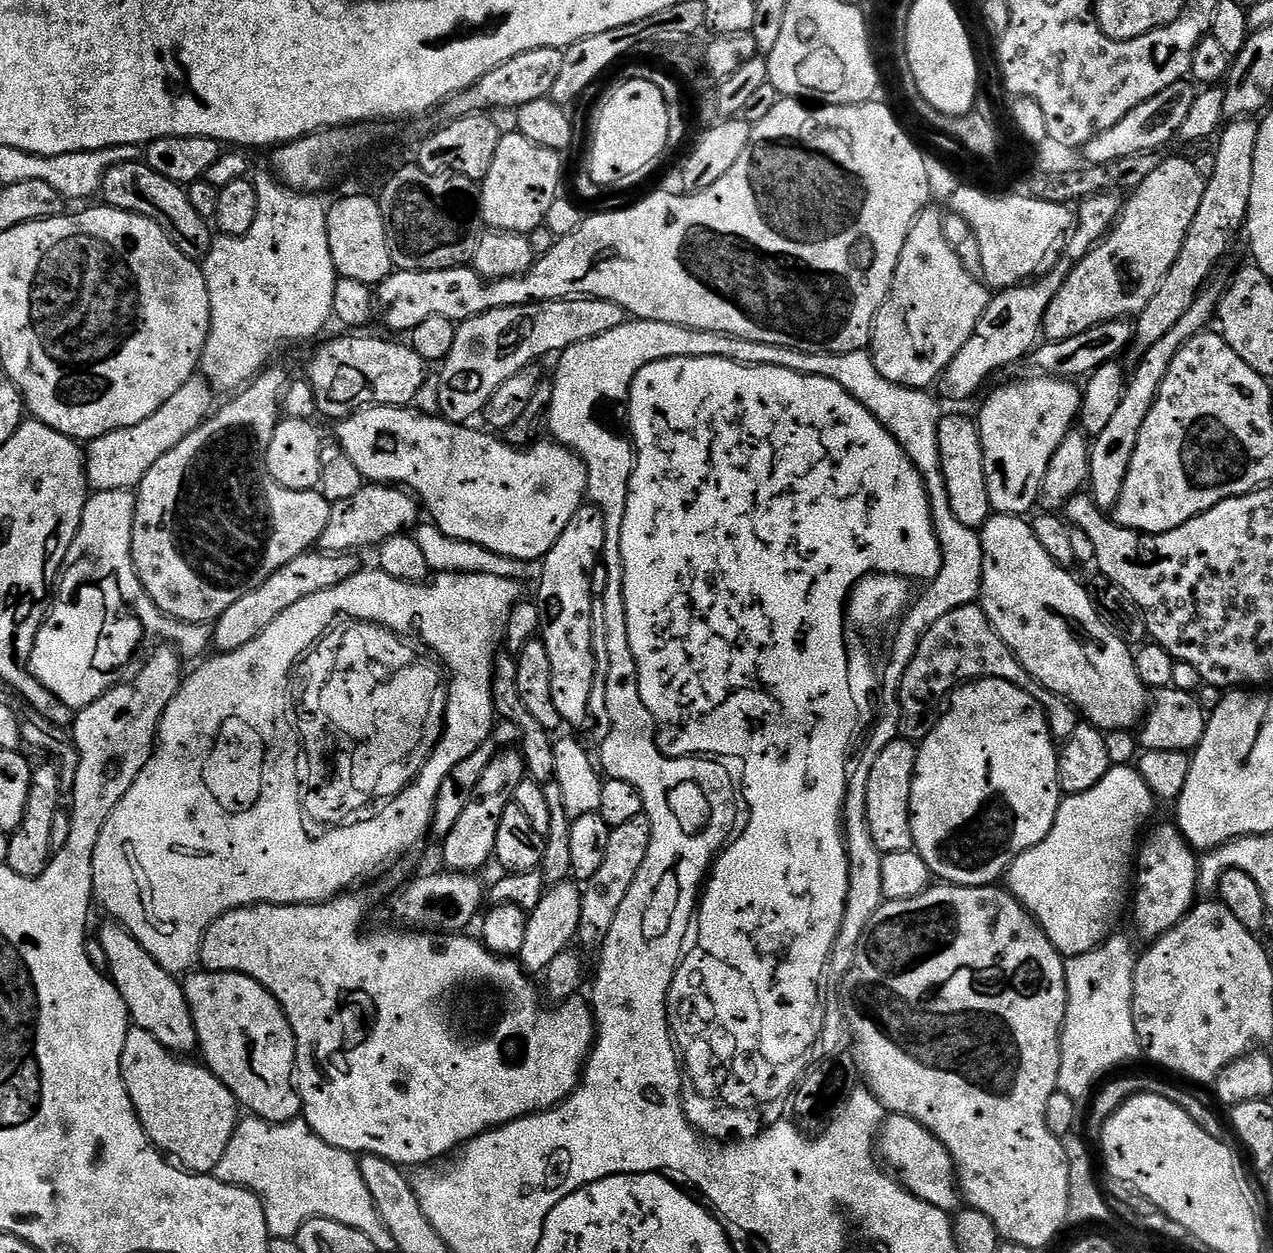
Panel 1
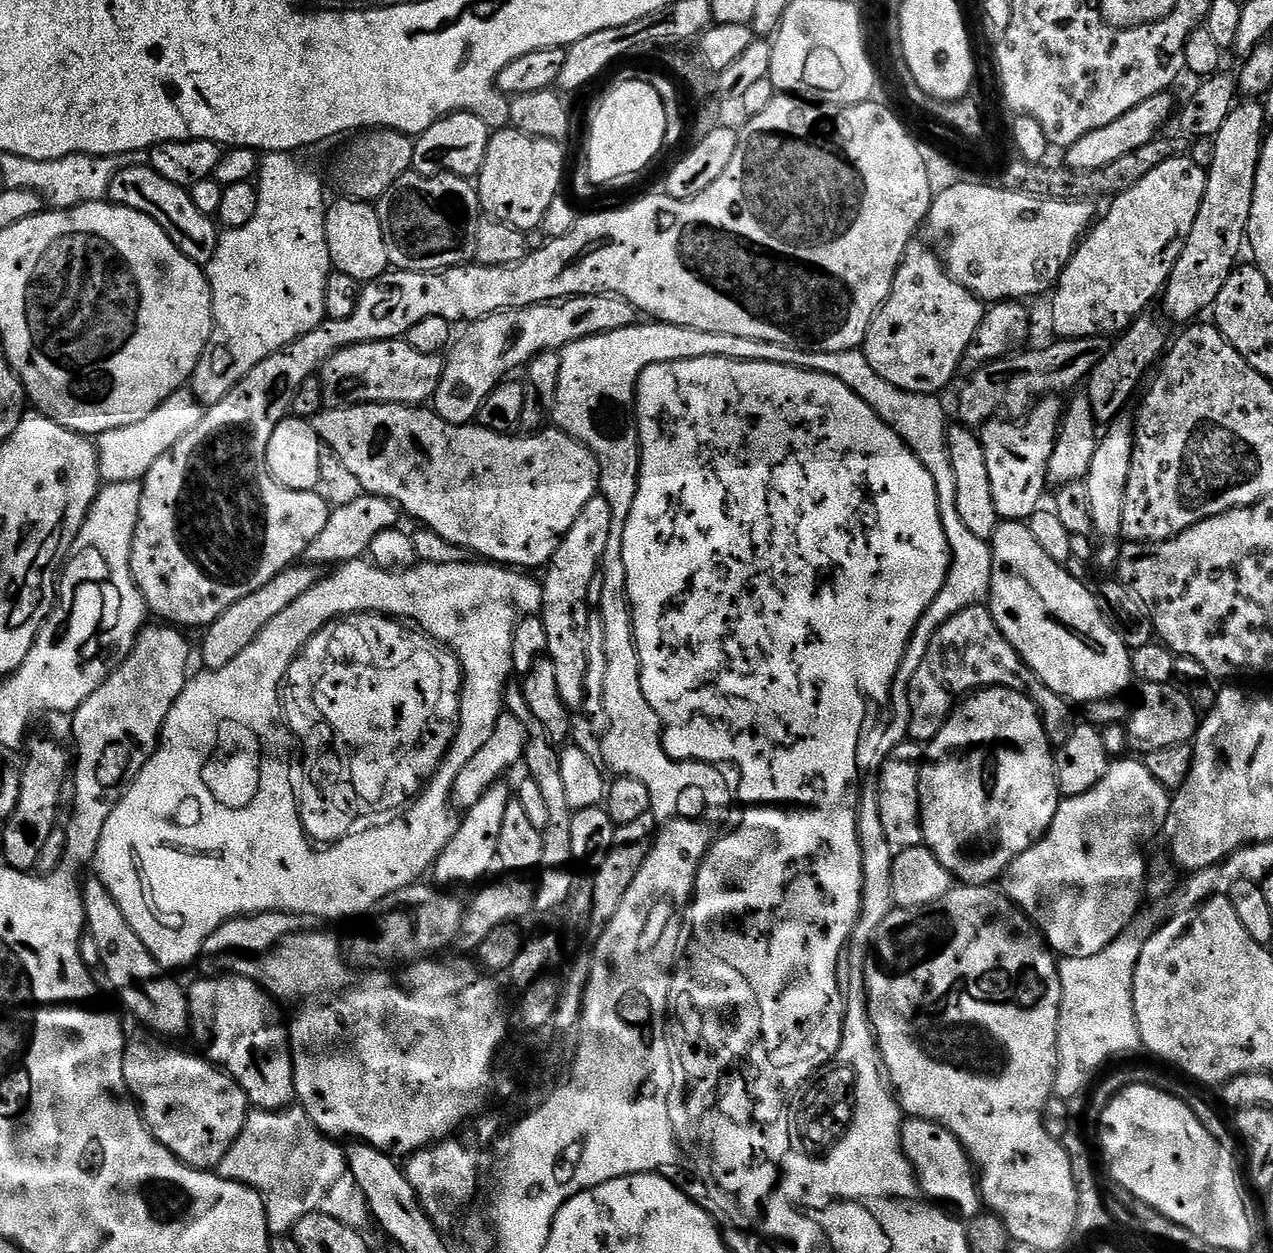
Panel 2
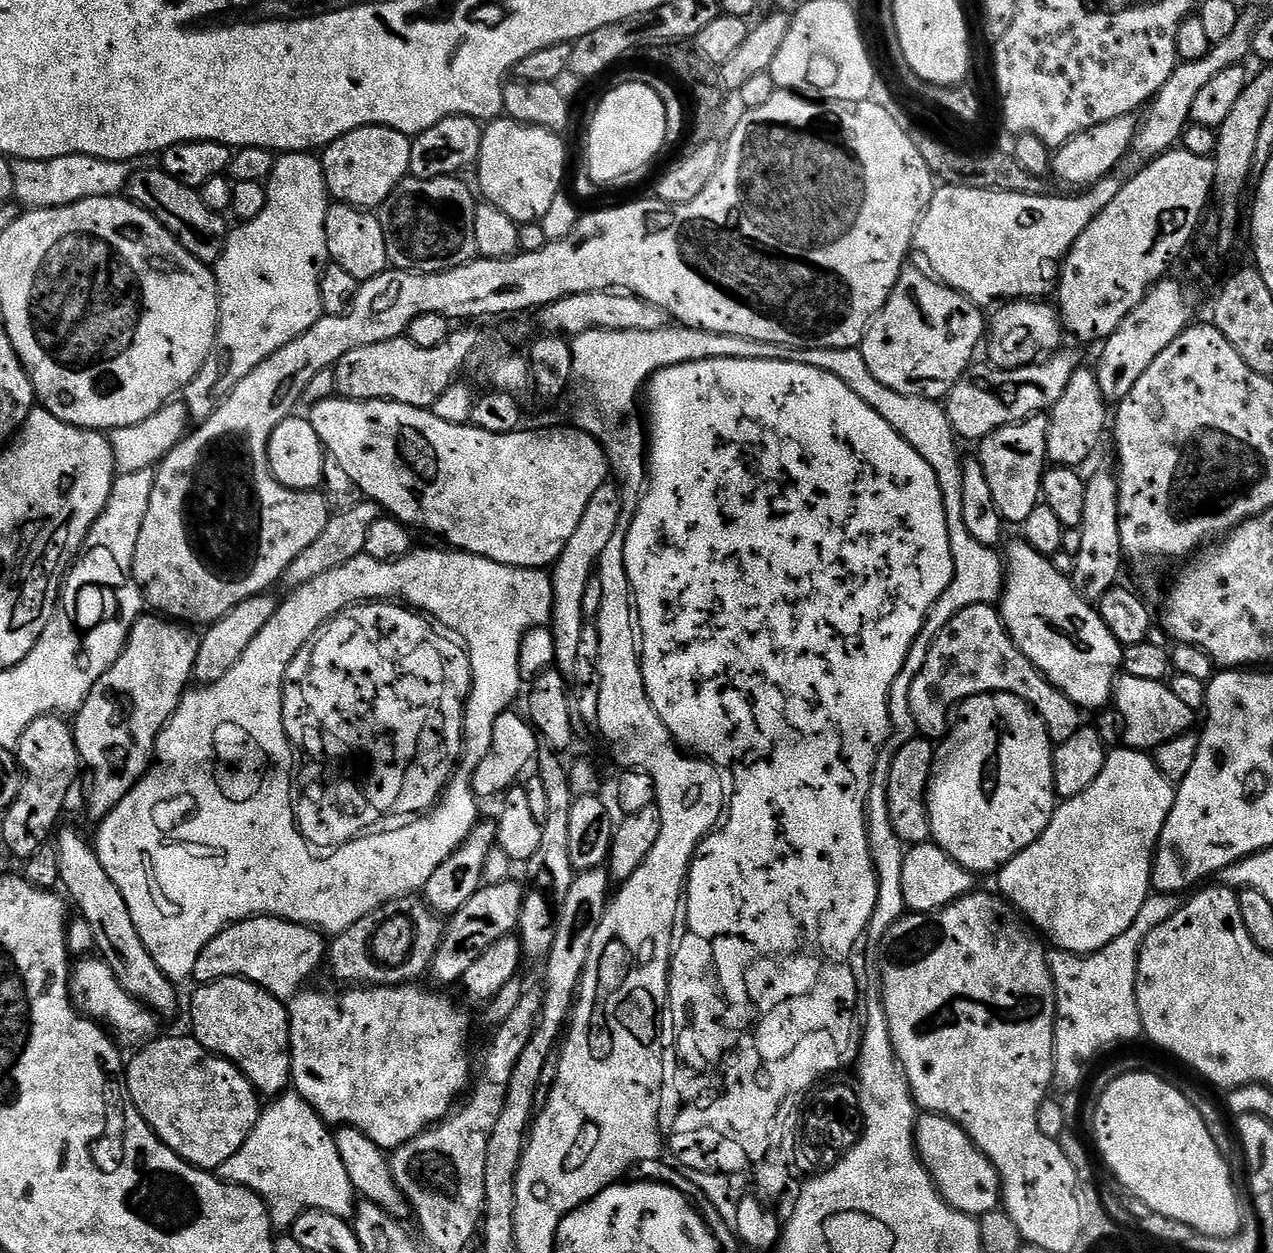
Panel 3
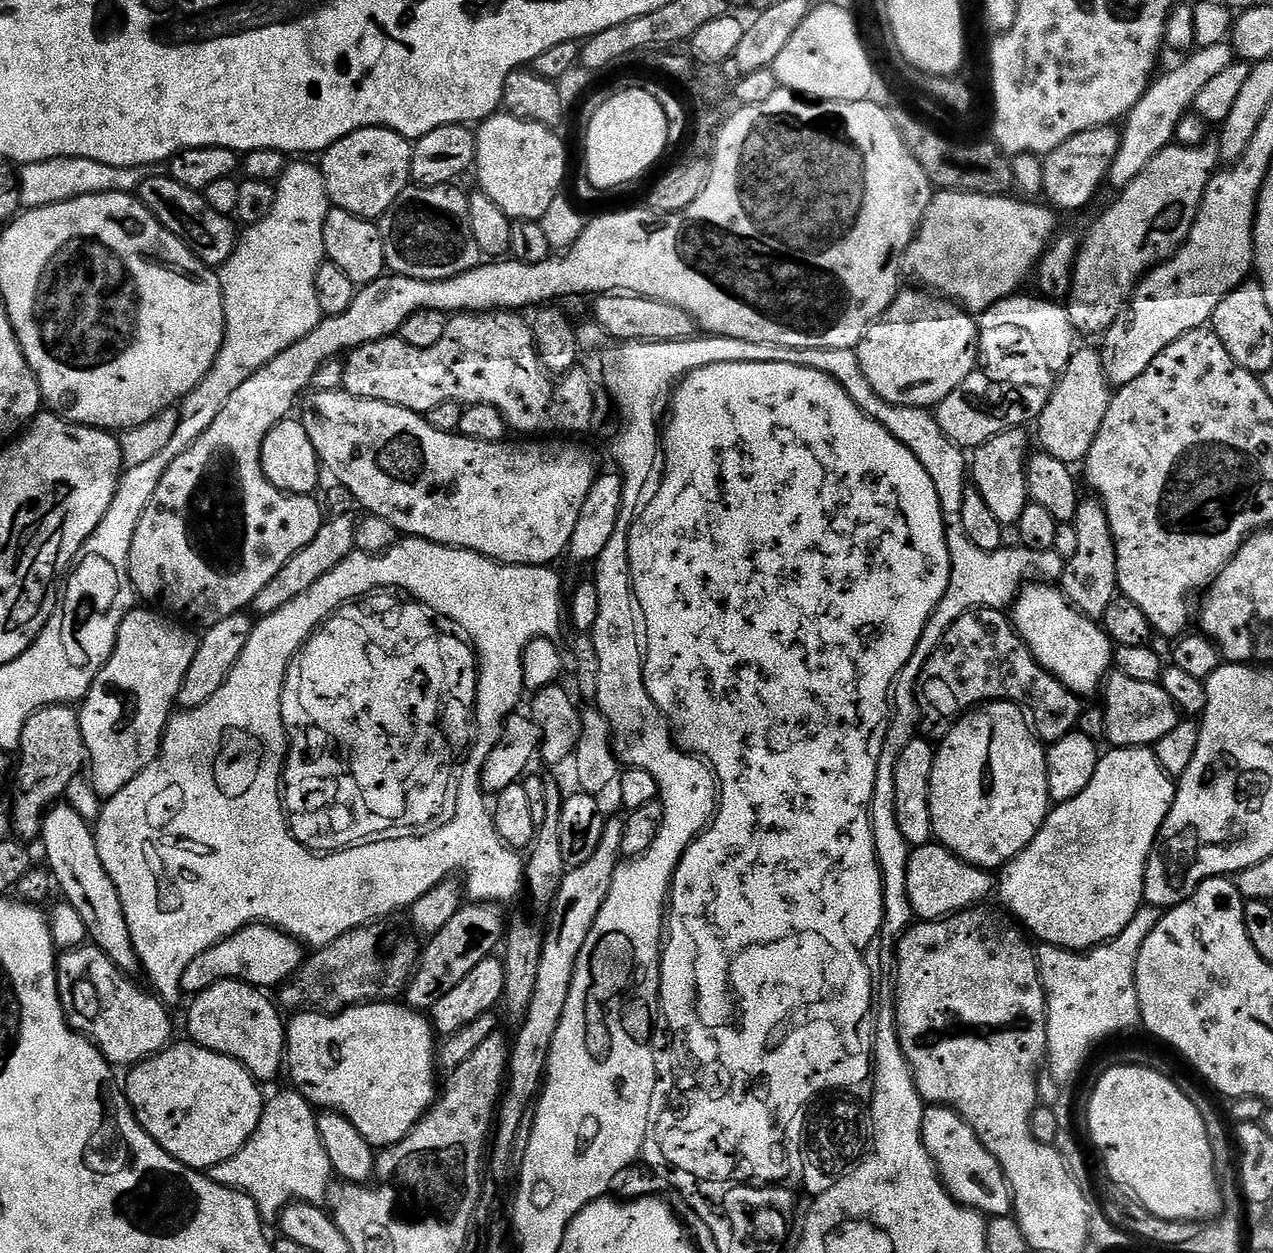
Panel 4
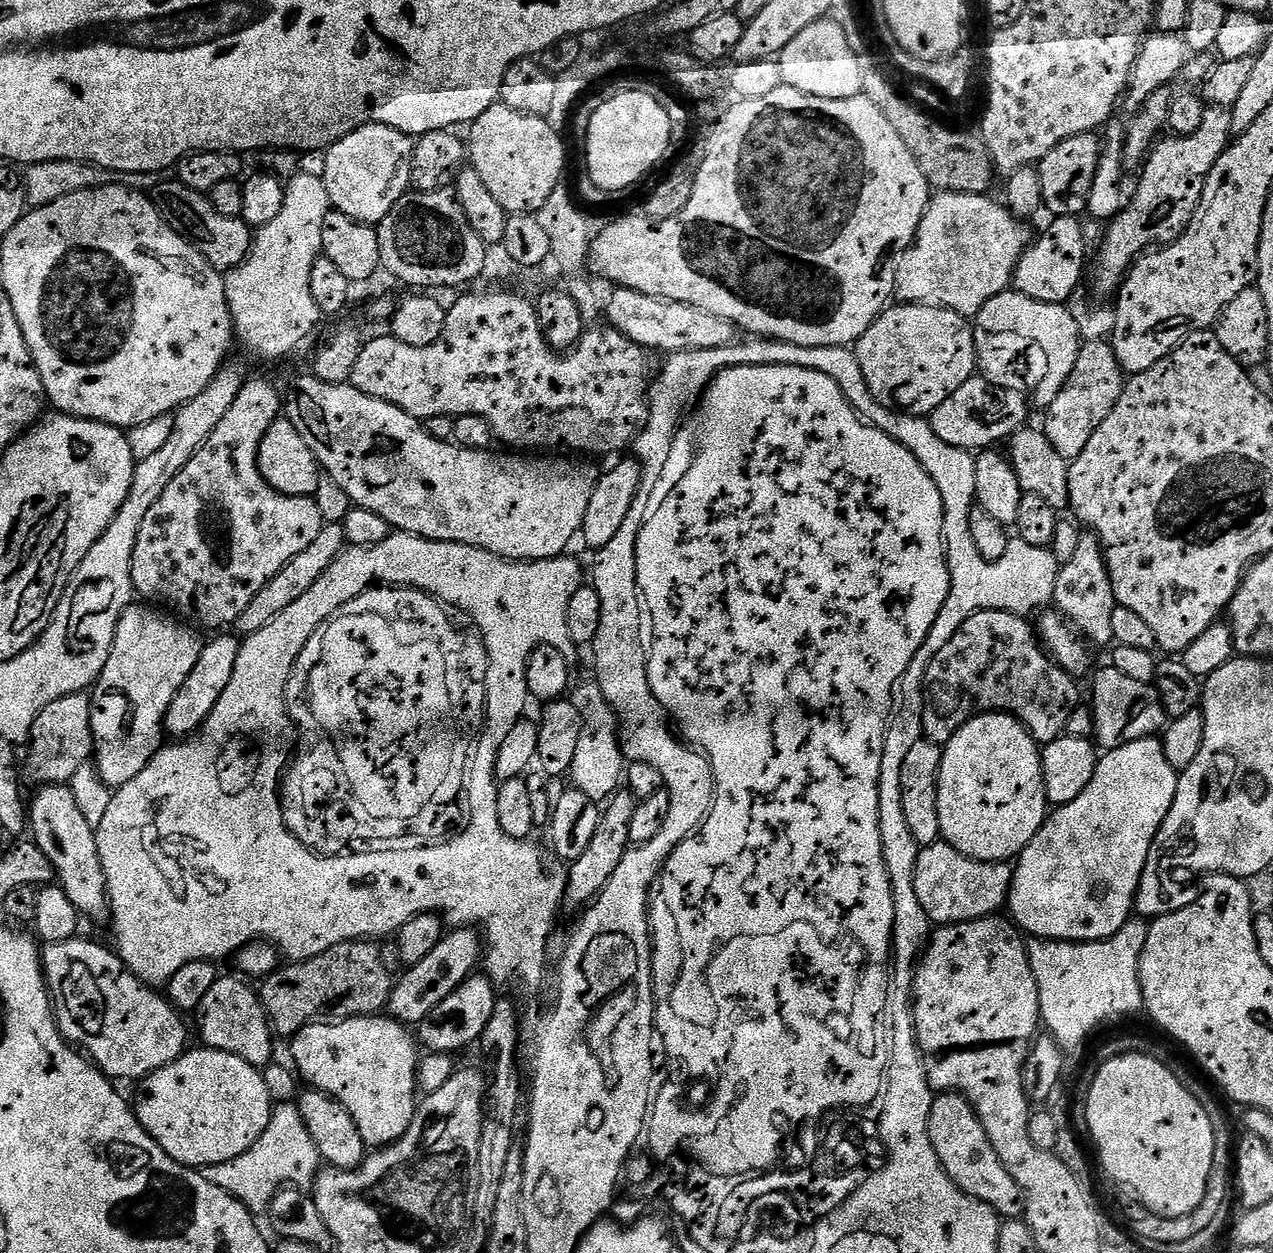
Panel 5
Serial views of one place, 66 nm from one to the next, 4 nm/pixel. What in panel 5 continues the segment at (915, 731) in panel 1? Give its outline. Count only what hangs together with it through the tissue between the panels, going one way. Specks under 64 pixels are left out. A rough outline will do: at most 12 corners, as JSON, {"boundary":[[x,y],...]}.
{"boundary":[[975,612],[934,654],[923,735],[1011,712],[1043,746],[1077,681],[1013,612]]}

